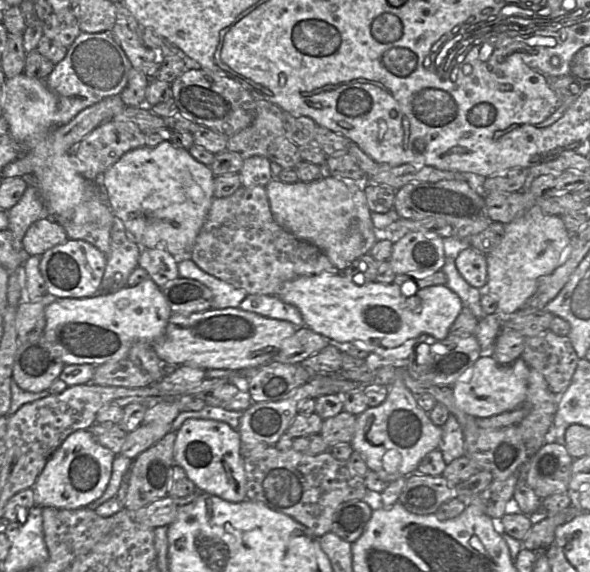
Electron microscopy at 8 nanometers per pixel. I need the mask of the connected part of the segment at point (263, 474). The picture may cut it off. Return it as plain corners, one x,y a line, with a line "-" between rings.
241,443
241,455
246,473
247,500
260,502
272,510
291,516
318,538
330,531
333,515
340,504
350,500
363,500
367,494
364,478
349,468
348,461
335,459
329,451
309,455
293,448
282,451
263,443
247,446

